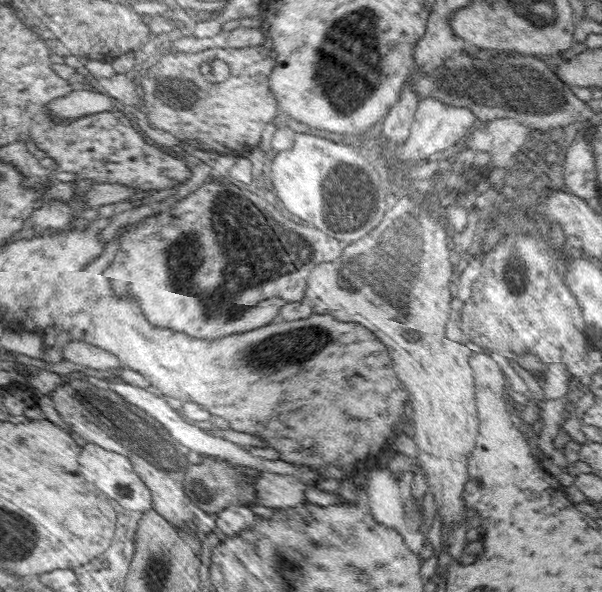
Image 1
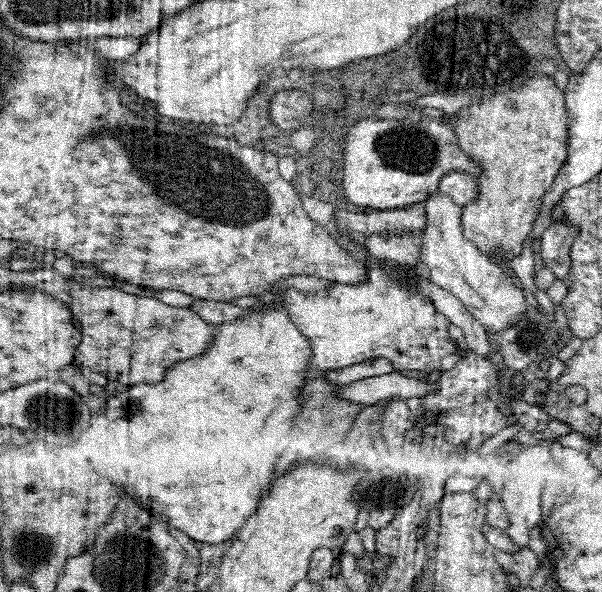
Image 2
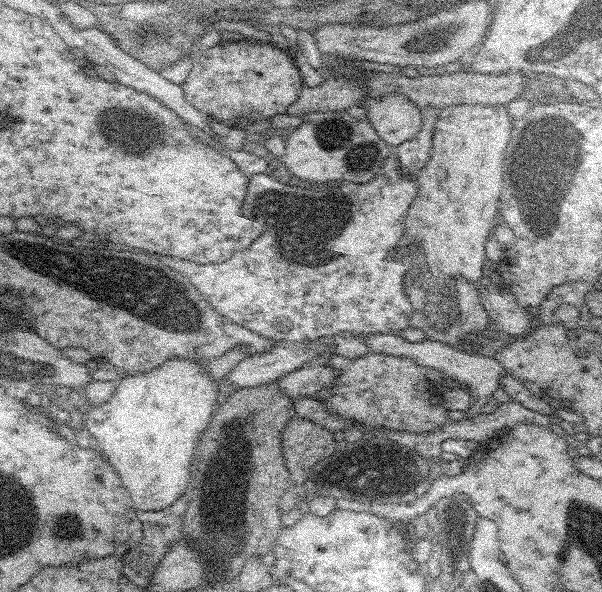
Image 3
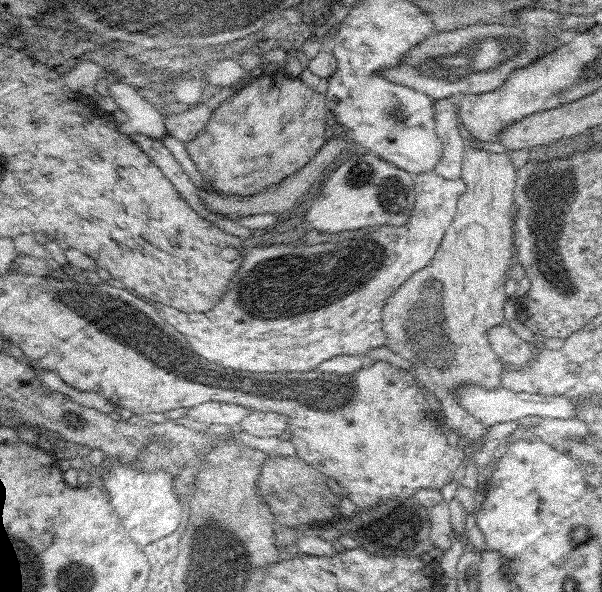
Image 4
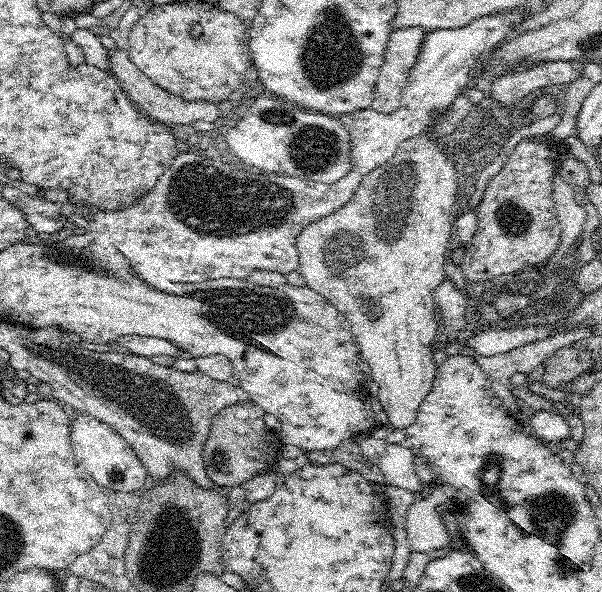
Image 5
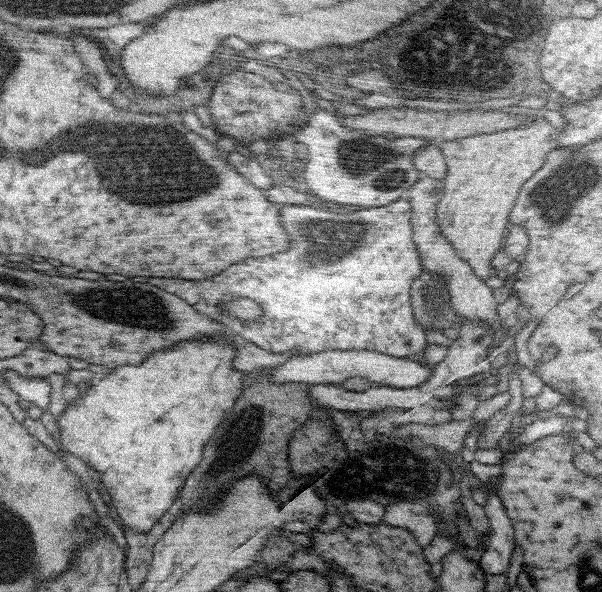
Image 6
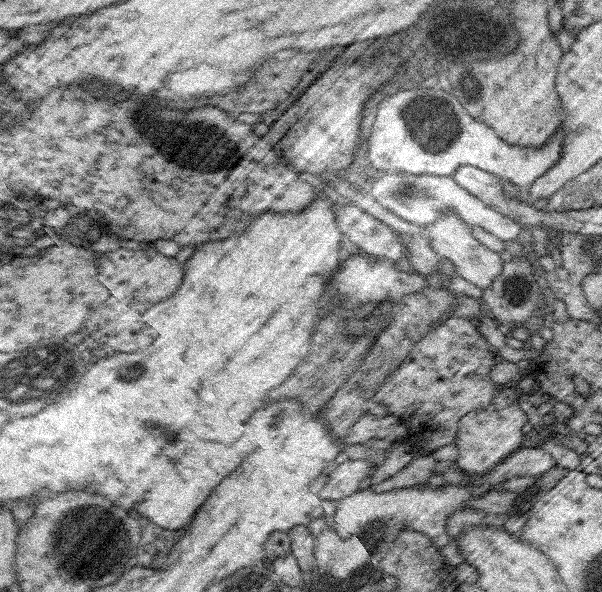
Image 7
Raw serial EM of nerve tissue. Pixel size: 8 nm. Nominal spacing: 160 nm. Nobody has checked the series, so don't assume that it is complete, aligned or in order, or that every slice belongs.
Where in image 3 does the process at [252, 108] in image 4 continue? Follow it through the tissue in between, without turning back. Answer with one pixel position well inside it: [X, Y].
[264, 80]

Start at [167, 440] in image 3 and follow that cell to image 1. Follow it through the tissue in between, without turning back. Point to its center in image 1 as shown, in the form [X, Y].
[111, 473]

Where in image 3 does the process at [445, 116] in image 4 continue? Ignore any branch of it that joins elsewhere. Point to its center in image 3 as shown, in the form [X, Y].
[414, 152]

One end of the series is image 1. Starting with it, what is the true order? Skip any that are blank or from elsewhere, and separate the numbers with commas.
1, 5, 4, 3, 6, 2, 7

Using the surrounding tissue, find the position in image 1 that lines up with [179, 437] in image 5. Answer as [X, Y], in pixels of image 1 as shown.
[187, 476]

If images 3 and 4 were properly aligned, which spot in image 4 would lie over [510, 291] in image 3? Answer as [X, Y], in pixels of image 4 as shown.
[551, 333]

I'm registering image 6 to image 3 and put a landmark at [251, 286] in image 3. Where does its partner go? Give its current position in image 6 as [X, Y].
[225, 287]

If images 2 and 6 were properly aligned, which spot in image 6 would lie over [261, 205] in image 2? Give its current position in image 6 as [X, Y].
[231, 201]

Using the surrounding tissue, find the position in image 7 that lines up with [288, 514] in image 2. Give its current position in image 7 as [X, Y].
[224, 489]

